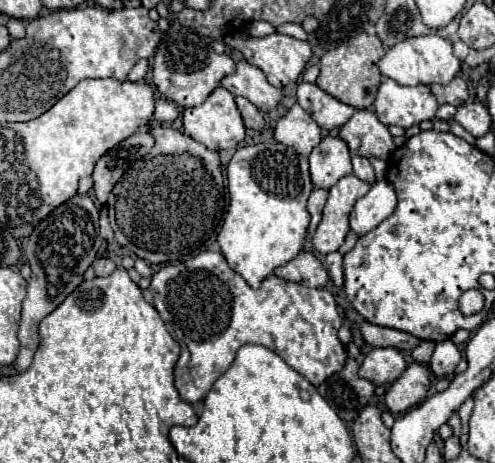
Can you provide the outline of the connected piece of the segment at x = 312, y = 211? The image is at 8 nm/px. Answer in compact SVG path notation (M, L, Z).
M313 189L309 201L307 201L307 211L311 215L311 223L309 223L309 233L315 233L317 225L321 223L321 211L323 205L327 201L327 191L325 189Z

